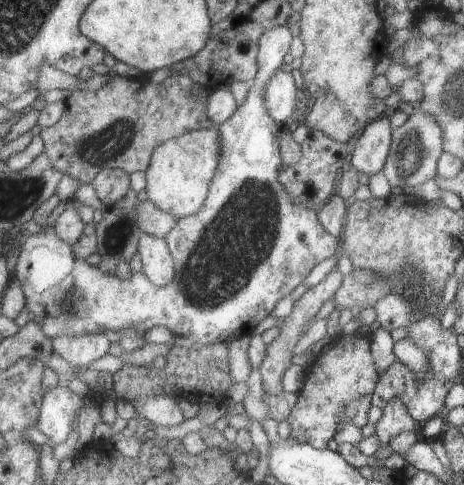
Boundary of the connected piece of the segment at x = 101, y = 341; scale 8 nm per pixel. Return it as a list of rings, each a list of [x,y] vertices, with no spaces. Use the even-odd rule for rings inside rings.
[[[83,334],[83,336],[57,336],[52,340],[52,351],[76,369],[87,368],[92,362],[109,352],[106,334]]]

